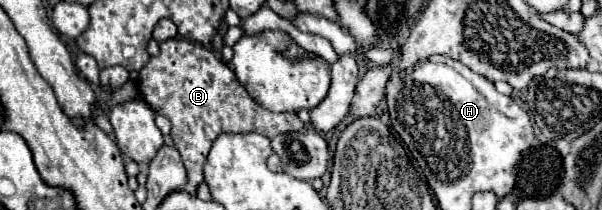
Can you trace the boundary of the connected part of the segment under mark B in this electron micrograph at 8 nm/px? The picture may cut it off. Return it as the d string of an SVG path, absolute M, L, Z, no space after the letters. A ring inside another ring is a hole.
M171 38L161 42L161 52L149 58L147 66L139 72L137 82L143 100L161 116L171 120L171 138L179 150L185 170L189 194L197 194L199 184L203 184L203 164L207 160L211 144L221 134L241 134L259 132L267 138L277 134L303 130L303 122L293 112L271 112L257 104L247 90L239 84L235 72L219 60L211 50L201 44L193 44L183 38Z

